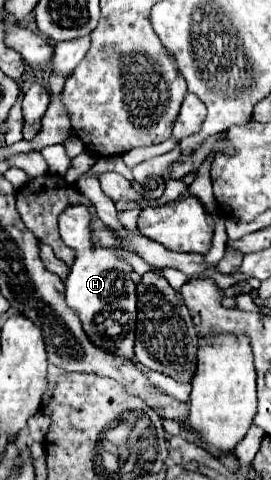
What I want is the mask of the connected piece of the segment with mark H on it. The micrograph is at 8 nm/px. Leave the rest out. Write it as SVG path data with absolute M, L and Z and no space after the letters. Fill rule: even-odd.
M77 204L69 206L65 214L59 216L59 232L67 246L77 252L75 264L71 266L71 274L65 282L67 288L67 304L79 314L81 324L93 344L113 352L125 354L133 358L133 342L135 342L135 320L137 320L137 290L135 282L129 278L127 270L133 270L129 262L117 256L115 248L103 248L93 242L91 230L91 212Z

